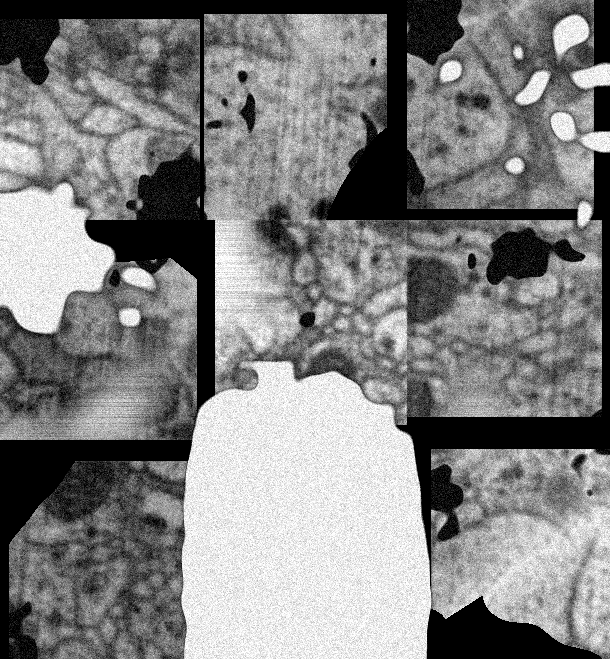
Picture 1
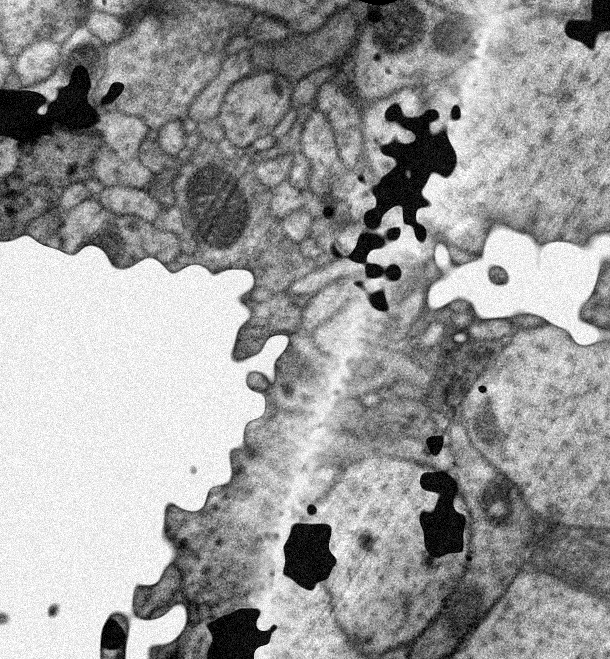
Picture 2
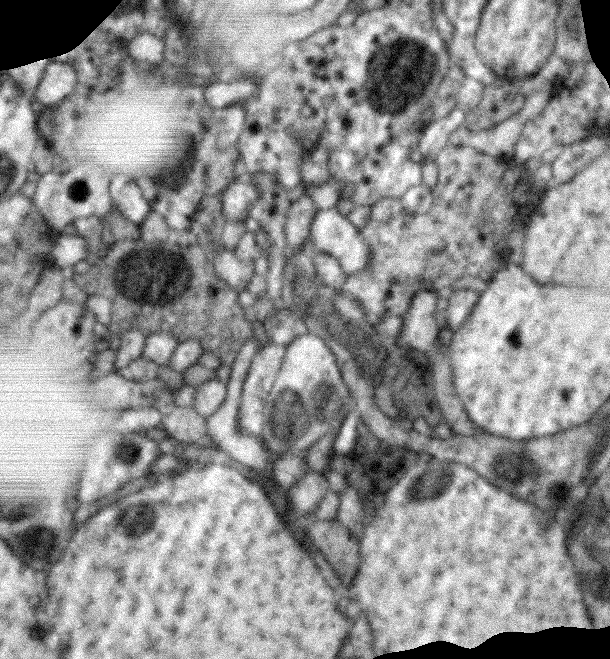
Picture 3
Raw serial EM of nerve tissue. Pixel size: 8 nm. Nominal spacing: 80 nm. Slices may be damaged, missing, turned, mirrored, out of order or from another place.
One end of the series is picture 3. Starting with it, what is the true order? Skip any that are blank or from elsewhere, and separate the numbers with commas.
3, 2, 1

